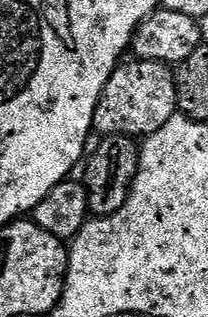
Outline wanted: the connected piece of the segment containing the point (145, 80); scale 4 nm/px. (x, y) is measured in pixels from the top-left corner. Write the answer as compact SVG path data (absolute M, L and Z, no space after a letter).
M117 68L101 94L93 124L96 133L122 134L125 138L141 140L159 132L159 128L170 122L176 113L177 84L172 77L160 78L157 74L144 74L141 70Z

